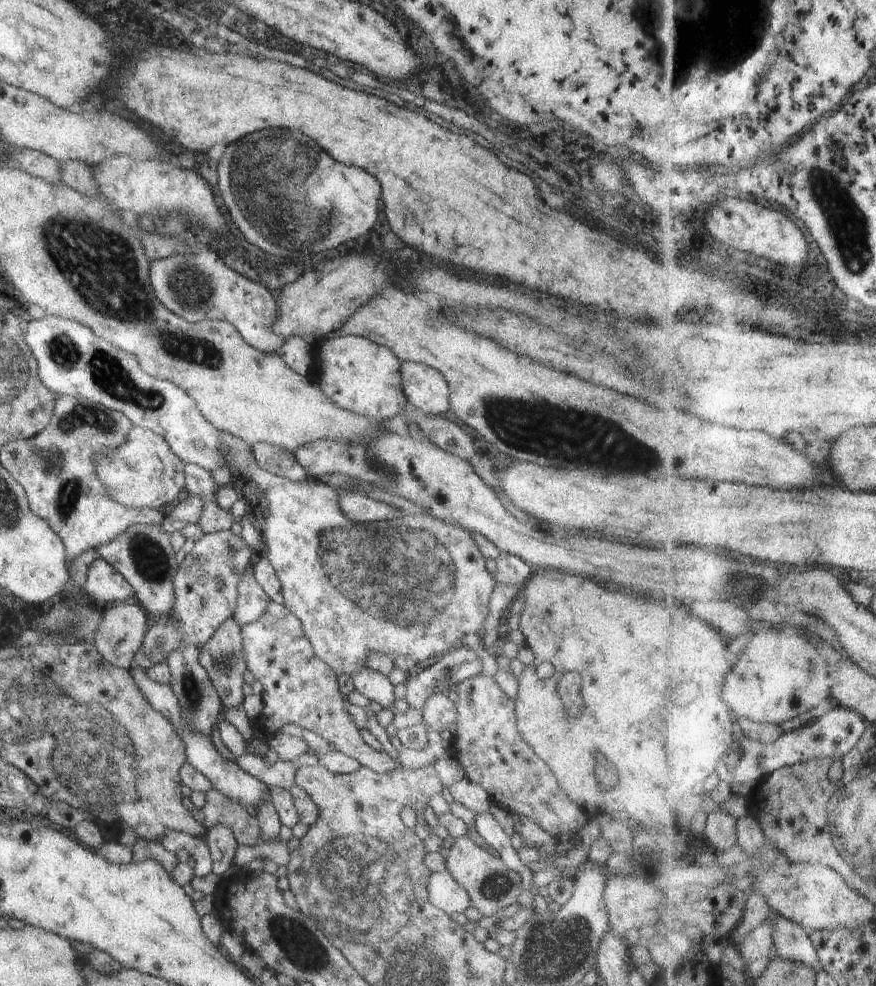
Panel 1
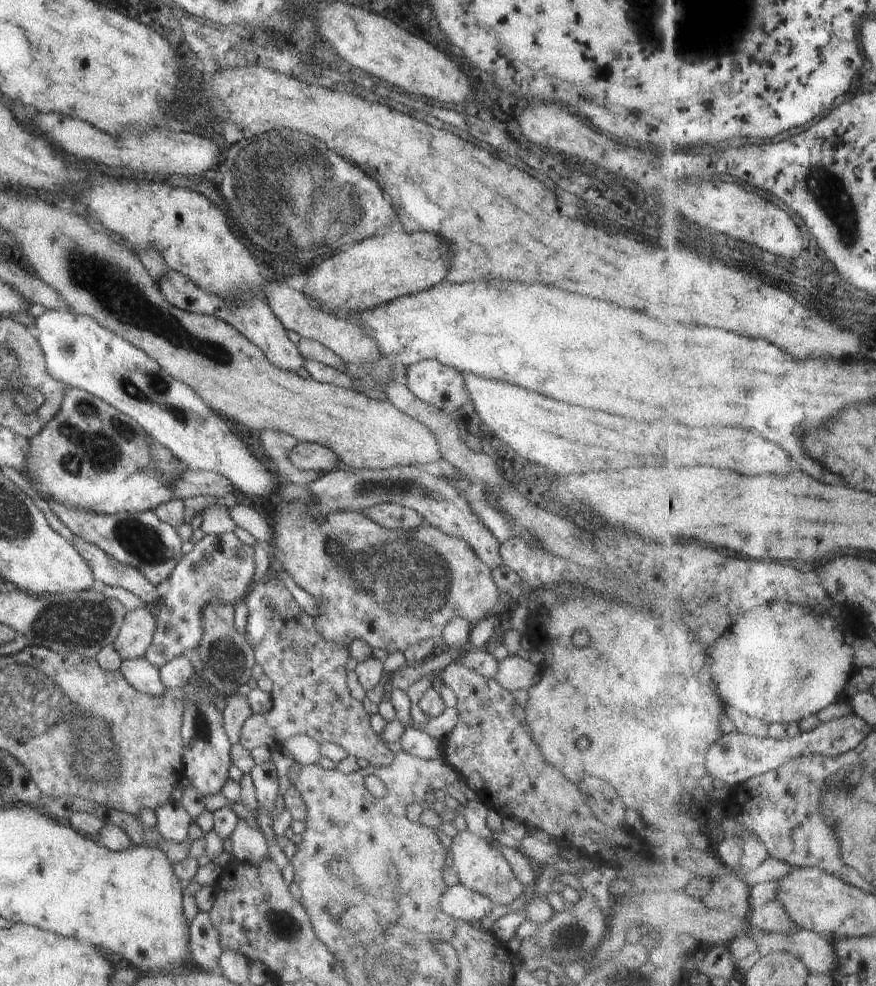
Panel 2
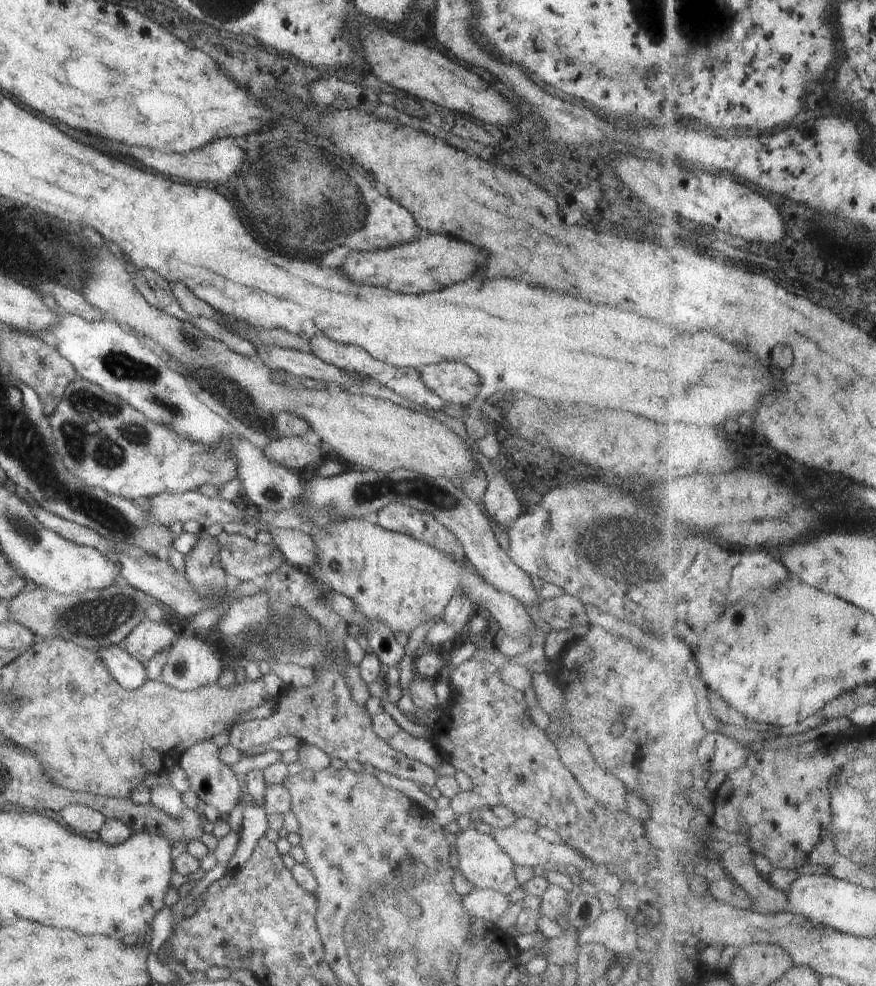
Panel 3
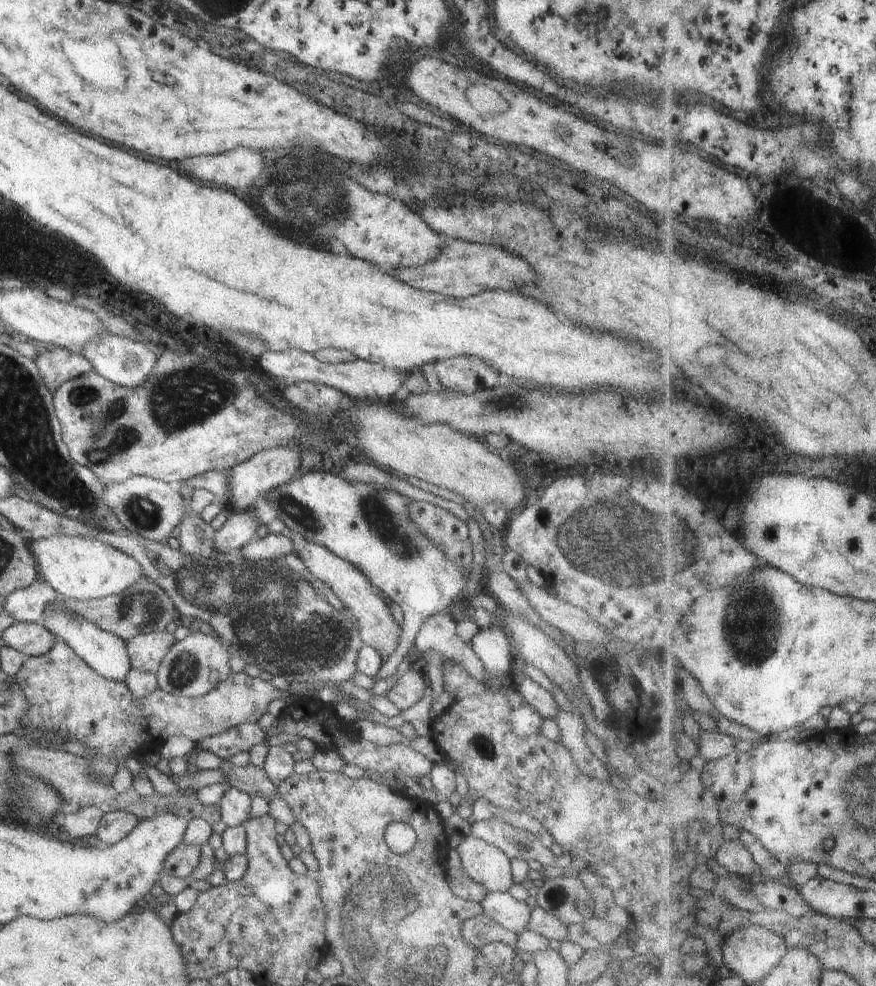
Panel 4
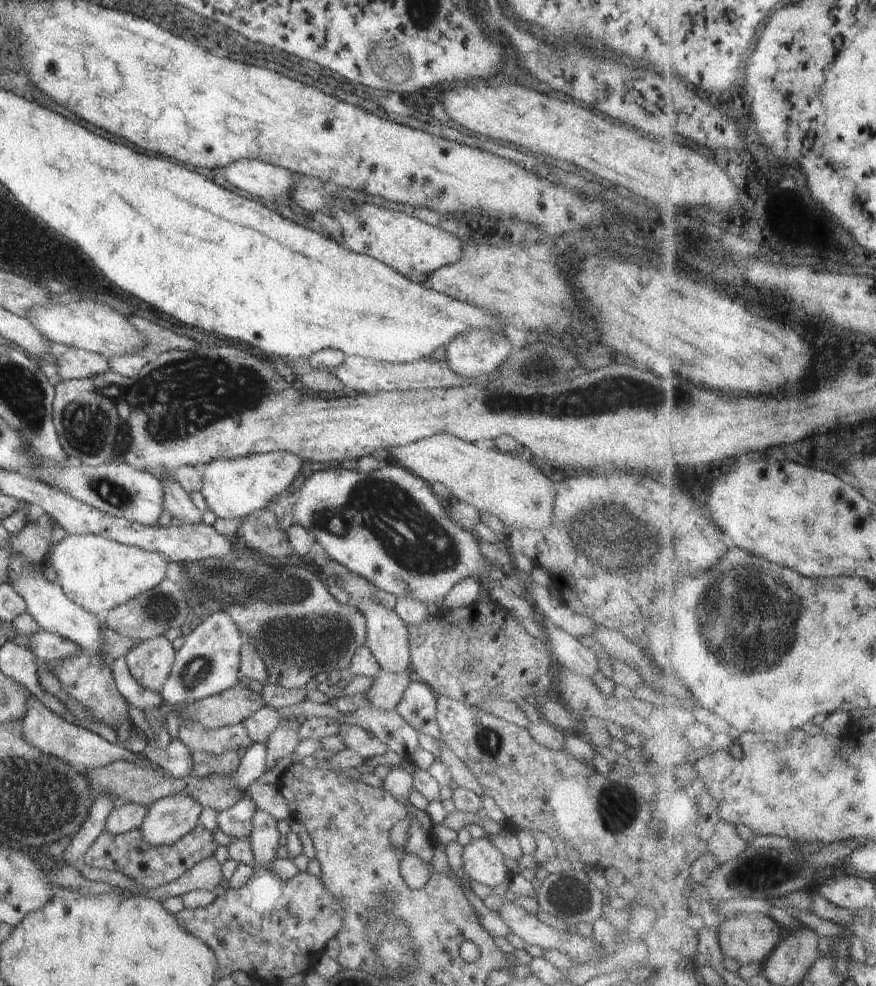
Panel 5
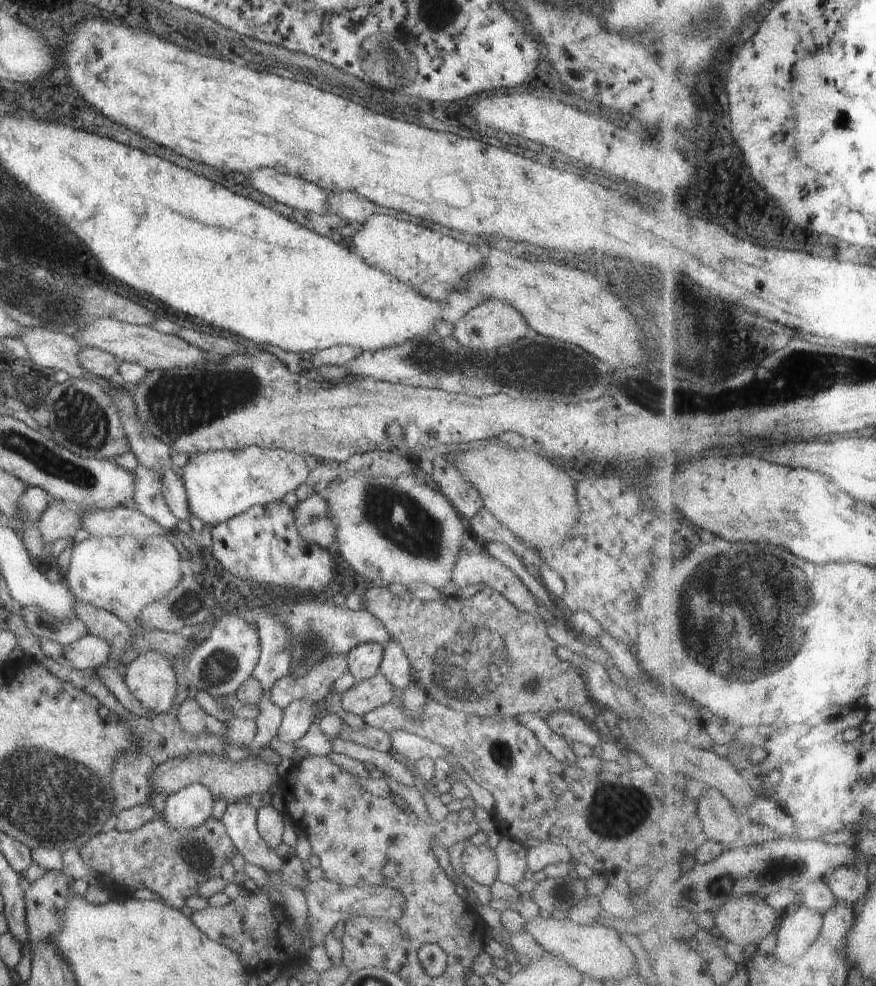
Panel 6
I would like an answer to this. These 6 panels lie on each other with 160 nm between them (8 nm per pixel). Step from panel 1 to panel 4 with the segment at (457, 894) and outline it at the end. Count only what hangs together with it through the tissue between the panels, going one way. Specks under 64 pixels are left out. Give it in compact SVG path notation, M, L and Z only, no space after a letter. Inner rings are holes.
M488 892L480 902L482 913L517 936L526 931L531 909L525 902L514 899L509 892Z

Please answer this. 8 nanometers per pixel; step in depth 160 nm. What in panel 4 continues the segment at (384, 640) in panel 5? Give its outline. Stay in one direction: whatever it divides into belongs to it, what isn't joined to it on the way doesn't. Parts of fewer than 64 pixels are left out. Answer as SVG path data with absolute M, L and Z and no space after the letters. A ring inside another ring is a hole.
M308 538L303 539L303 548L296 555L304 562L308 570L317 579L326 584L348 607L349 616L354 619L359 629L358 633L363 645L372 646L380 654L381 661L386 662L392 656L392 652L398 648L400 634L402 634L402 627L391 615L388 601L360 571L356 570L352 564L346 562L344 558L336 556L332 550L322 544L318 544L318 542L312 542Z

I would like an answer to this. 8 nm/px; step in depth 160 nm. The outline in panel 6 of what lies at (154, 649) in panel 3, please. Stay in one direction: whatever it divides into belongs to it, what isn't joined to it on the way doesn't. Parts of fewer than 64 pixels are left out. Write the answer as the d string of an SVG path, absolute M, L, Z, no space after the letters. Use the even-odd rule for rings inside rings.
M148 651L125 668L128 690L149 713L167 713L176 698L176 675L164 653Z

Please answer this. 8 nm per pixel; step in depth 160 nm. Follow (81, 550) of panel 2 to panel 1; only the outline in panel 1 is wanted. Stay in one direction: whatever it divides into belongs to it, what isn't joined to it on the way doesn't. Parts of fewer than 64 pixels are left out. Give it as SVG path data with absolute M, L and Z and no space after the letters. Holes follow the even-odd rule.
M96 558L86 573L84 590L89 599L102 607L123 601L134 601L130 584L106 560Z

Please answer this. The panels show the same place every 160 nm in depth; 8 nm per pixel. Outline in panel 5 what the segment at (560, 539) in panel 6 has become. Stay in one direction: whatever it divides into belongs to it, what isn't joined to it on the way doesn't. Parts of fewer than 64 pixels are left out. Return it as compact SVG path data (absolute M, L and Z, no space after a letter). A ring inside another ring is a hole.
M448 433L425 438L388 450L395 464L408 469L428 484L440 482L452 493L453 501L474 507L503 522L509 530L542 530L551 525L554 484L528 460L497 448L483 449Z

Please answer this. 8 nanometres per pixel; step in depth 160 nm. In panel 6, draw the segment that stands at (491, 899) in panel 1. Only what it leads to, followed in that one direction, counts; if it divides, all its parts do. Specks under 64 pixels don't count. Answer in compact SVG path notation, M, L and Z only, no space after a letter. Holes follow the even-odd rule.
M469 845L461 855L461 868L476 884L492 886L497 879L498 861L489 845Z

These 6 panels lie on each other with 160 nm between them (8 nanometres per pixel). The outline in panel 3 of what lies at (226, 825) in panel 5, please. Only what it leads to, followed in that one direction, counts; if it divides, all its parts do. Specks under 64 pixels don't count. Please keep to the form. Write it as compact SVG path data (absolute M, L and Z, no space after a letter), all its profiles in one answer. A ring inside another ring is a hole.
M210 741L196 743L193 747L188 748L186 752L182 753L178 763L180 768L186 771L191 790L196 794L197 798L206 804L214 806L220 815L229 816L230 812L240 802L240 777L229 766L220 762L218 749Z

